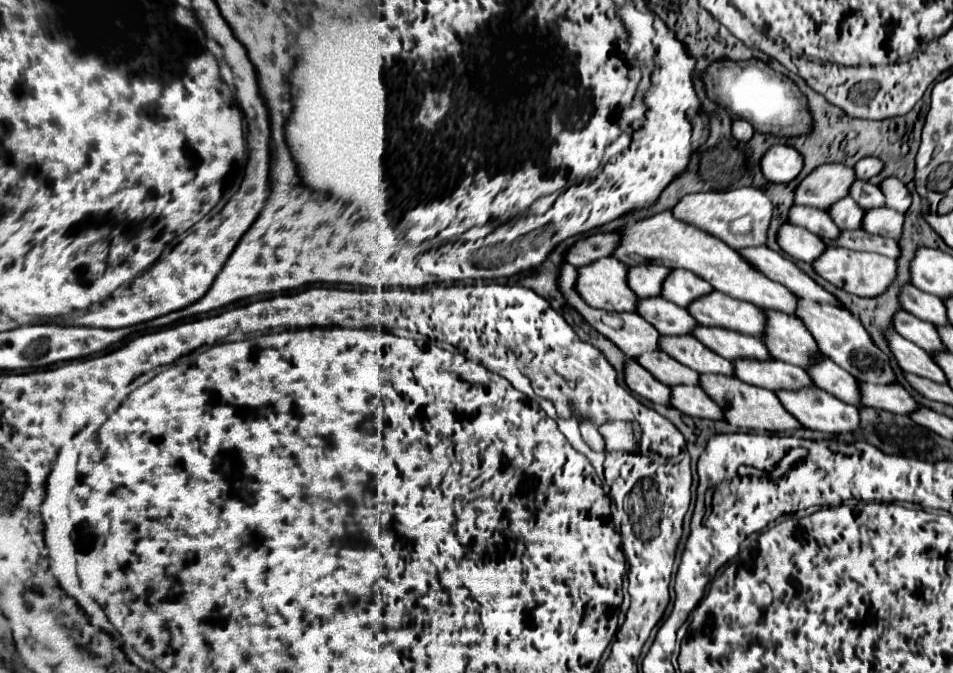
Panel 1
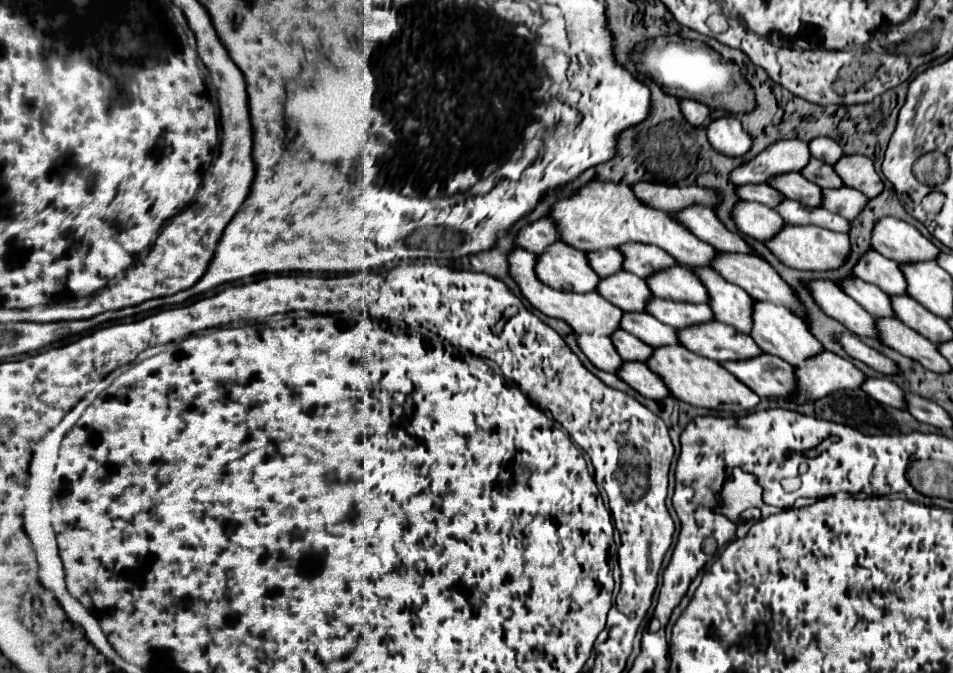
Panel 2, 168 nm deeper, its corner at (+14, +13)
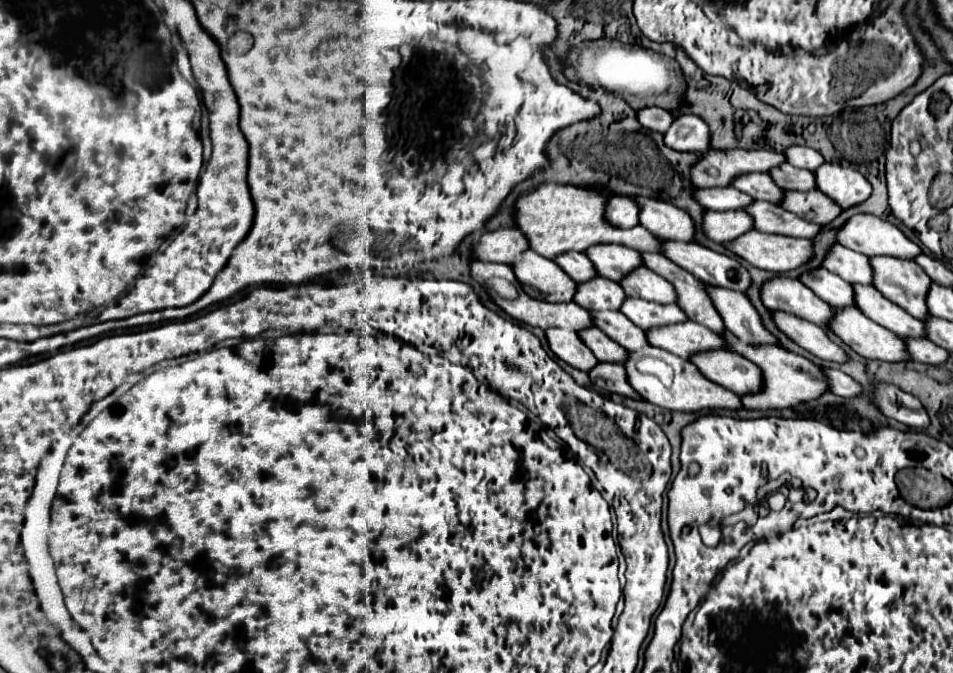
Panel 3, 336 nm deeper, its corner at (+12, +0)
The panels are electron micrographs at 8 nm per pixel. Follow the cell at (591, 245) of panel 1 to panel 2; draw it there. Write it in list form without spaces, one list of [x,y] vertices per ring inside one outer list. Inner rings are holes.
[[[544,218],[538,222],[532,222],[518,234],[518,246],[526,248],[530,252],[542,254],[548,246],[560,242],[560,230],[558,224],[552,218]]]

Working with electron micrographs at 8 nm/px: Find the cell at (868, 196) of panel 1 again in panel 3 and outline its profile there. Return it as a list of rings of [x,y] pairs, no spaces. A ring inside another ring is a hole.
[[[788,163],[778,165],[774,169],[768,171],[768,175],[772,177],[772,181],[782,187],[782,189],[798,189],[798,191],[808,191],[808,189],[816,189],[814,177],[810,171],[806,169],[796,169]]]

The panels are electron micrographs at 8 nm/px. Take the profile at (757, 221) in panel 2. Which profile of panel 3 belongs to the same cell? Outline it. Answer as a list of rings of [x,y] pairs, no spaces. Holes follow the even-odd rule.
[[[706,211],[702,215],[702,231],[710,241],[724,243],[752,229],[752,221],[744,211]]]

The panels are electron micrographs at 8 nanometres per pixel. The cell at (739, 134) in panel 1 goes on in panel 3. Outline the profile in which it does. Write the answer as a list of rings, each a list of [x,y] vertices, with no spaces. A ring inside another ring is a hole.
[[[646,107],[646,109],[640,109],[636,111],[636,121],[640,121],[644,125],[644,129],[648,131],[658,131],[658,133],[664,133],[672,121],[674,121],[674,115],[666,109],[652,109],[652,107]]]

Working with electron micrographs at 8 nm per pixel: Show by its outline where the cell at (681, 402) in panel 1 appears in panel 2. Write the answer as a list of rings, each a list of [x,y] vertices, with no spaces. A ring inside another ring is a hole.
[[[624,362],[622,364],[622,372],[618,372],[618,376],[626,384],[630,384],[636,392],[640,392],[642,396],[646,396],[646,398],[664,400],[664,398],[672,396],[670,388],[662,380],[662,376],[658,376],[656,372],[652,372],[642,362]]]

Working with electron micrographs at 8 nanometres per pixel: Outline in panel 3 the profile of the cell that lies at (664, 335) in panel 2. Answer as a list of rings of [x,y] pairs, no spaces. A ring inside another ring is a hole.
[[[588,311],[594,325],[604,331],[612,341],[620,343],[628,351],[642,351],[648,347],[648,341],[644,337],[644,331],[628,317],[624,317],[620,311]]]

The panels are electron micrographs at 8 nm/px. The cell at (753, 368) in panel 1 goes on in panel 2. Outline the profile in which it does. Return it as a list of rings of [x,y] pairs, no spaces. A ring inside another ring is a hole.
[[[706,322],[704,326],[678,332],[678,336],[682,336],[682,346],[716,362],[750,360],[762,354],[762,348],[750,336],[722,322]]]

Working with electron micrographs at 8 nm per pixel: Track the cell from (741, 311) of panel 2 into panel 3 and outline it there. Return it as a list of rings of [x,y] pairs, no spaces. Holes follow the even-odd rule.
[[[642,251],[640,257],[648,269],[664,277],[674,287],[676,303],[690,321],[700,323],[714,333],[722,333],[724,323],[720,323],[720,315],[716,313],[712,301],[708,301],[704,285],[696,277],[692,277],[688,271],[680,269],[666,257],[660,257],[658,253]]]

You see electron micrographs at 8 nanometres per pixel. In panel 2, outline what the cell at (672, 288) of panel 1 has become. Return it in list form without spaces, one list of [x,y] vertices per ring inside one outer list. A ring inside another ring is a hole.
[[[626,244],[626,248],[622,248],[622,254],[626,256],[626,270],[644,280],[654,276],[656,272],[678,266],[678,262],[670,254],[662,252],[662,248],[648,244]]]

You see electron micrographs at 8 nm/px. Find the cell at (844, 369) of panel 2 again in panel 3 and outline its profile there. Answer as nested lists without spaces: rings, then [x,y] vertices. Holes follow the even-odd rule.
[[[728,329],[722,331],[722,337],[724,337],[724,343],[728,347],[728,351],[732,353],[738,353],[742,357],[746,357],[748,361],[752,361],[754,365],[760,367],[762,371],[762,387],[758,393],[748,393],[748,395],[742,395],[740,401],[744,407],[748,409],[782,409],[782,407],[794,407],[802,401],[810,401],[810,399],[816,399],[820,397],[824,391],[828,391],[828,385],[824,381],[824,375],[820,371],[818,365],[814,365],[812,361],[800,357],[800,355],[794,355],[778,345],[750,345],[742,339],[738,339],[734,333],[730,333]]]

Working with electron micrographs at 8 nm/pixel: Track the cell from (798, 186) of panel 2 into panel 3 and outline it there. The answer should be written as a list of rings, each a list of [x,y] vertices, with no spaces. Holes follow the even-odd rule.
[[[744,173],[730,181],[730,187],[750,195],[752,199],[762,199],[770,203],[780,203],[782,189],[774,185],[772,179],[766,177],[766,173]]]

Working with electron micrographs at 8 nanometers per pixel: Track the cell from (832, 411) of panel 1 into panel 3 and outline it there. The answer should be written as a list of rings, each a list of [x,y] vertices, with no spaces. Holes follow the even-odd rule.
[[[724,349],[700,351],[700,353],[694,353],[690,361],[700,369],[700,373],[706,379],[734,391],[736,395],[754,393],[762,385],[760,369],[756,369],[752,361],[740,355],[734,355],[730,351],[724,351]]]

